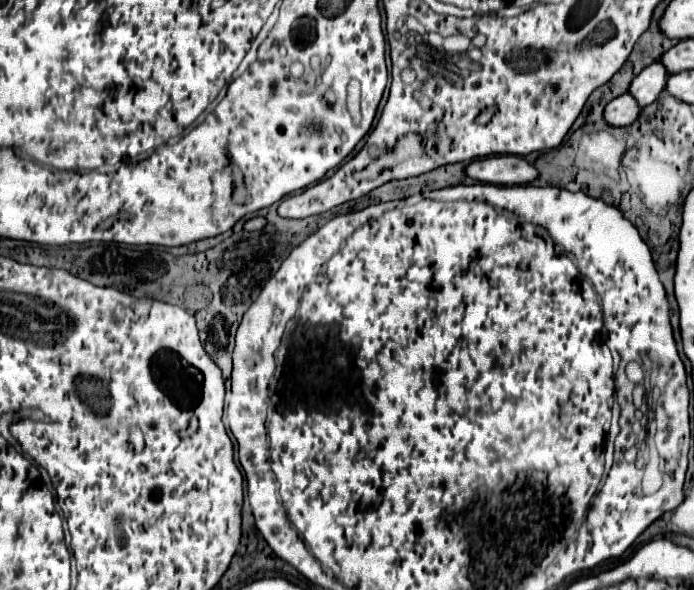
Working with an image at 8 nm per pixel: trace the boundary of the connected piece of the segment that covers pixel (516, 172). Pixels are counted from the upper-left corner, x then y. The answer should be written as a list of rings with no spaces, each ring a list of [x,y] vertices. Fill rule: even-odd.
[[[488,156],[474,160],[464,168],[464,174],[488,184],[526,184],[538,176],[536,168],[520,156]]]

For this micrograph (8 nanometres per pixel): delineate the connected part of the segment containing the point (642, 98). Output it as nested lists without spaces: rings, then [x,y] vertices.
[[[654,62],[654,64],[646,66],[638,76],[634,76],[634,80],[630,82],[628,92],[644,108],[644,106],[652,104],[658,98],[658,94],[662,92],[666,80],[668,80],[668,74],[666,74],[664,66],[660,62]]]

